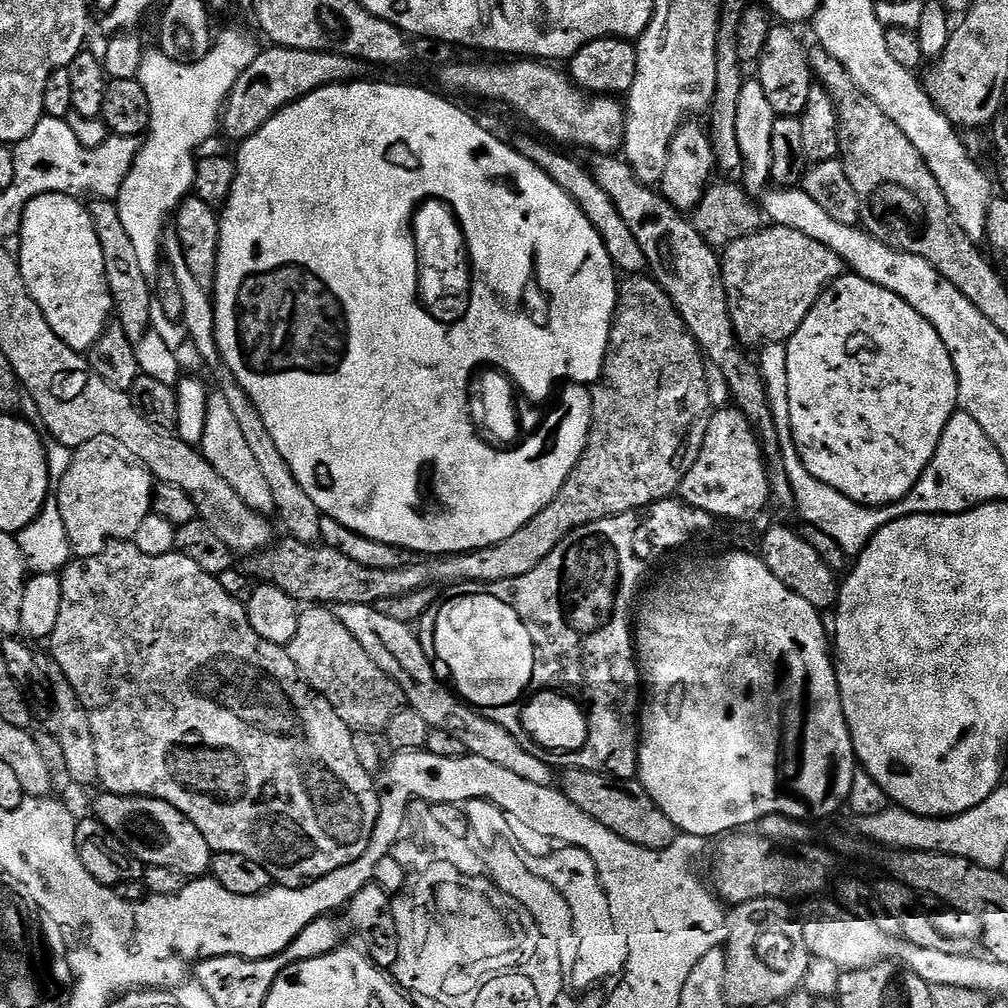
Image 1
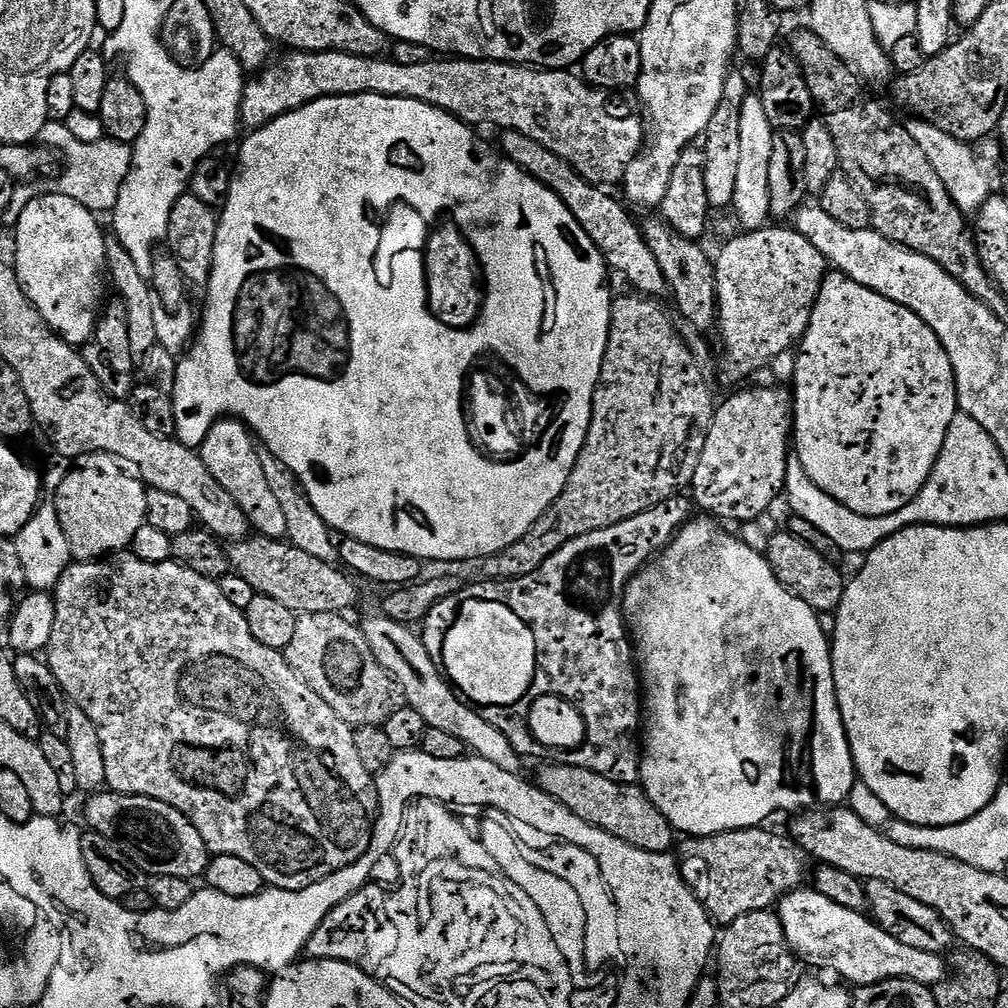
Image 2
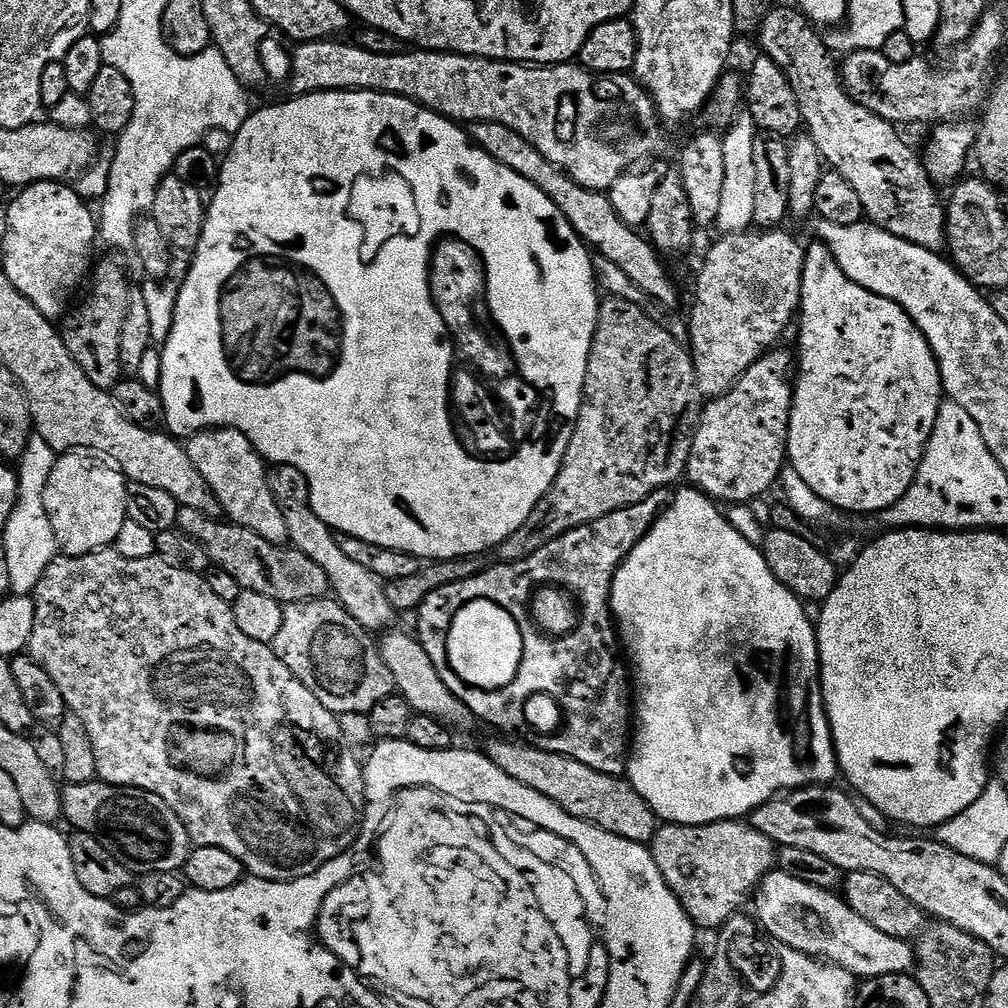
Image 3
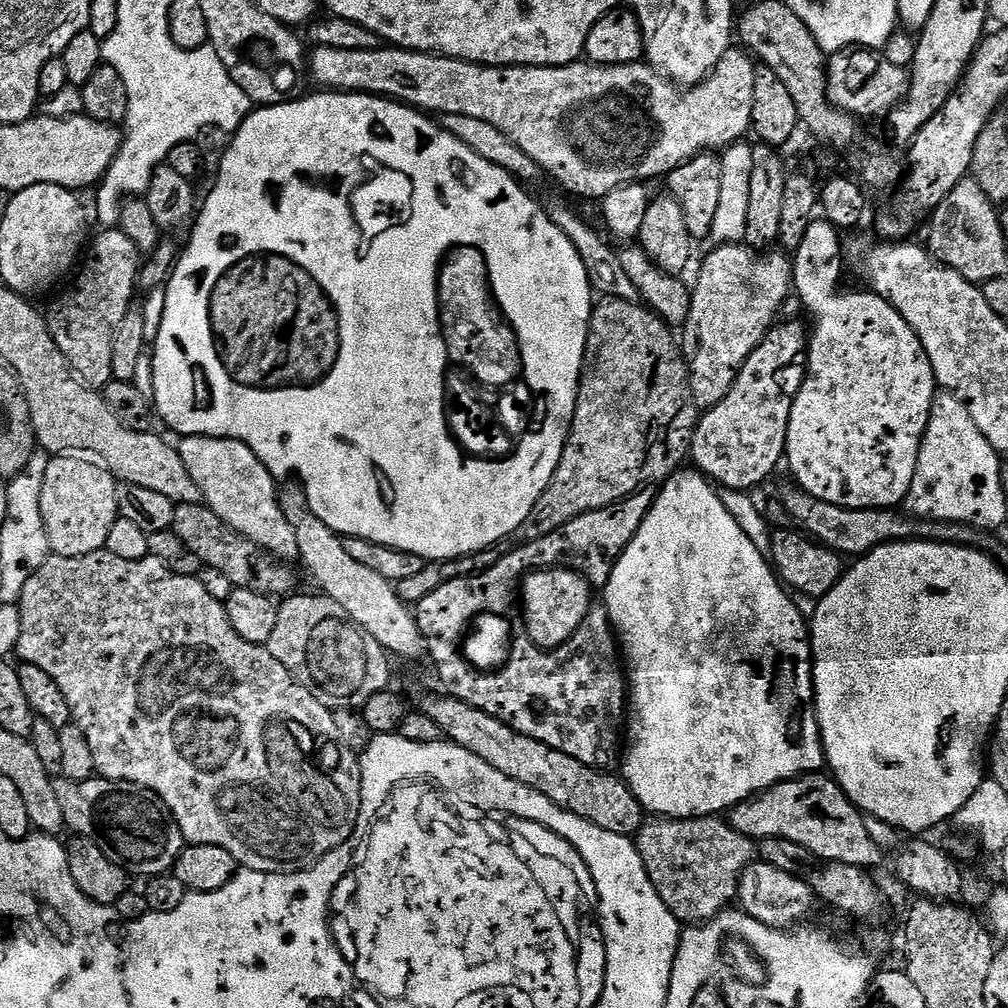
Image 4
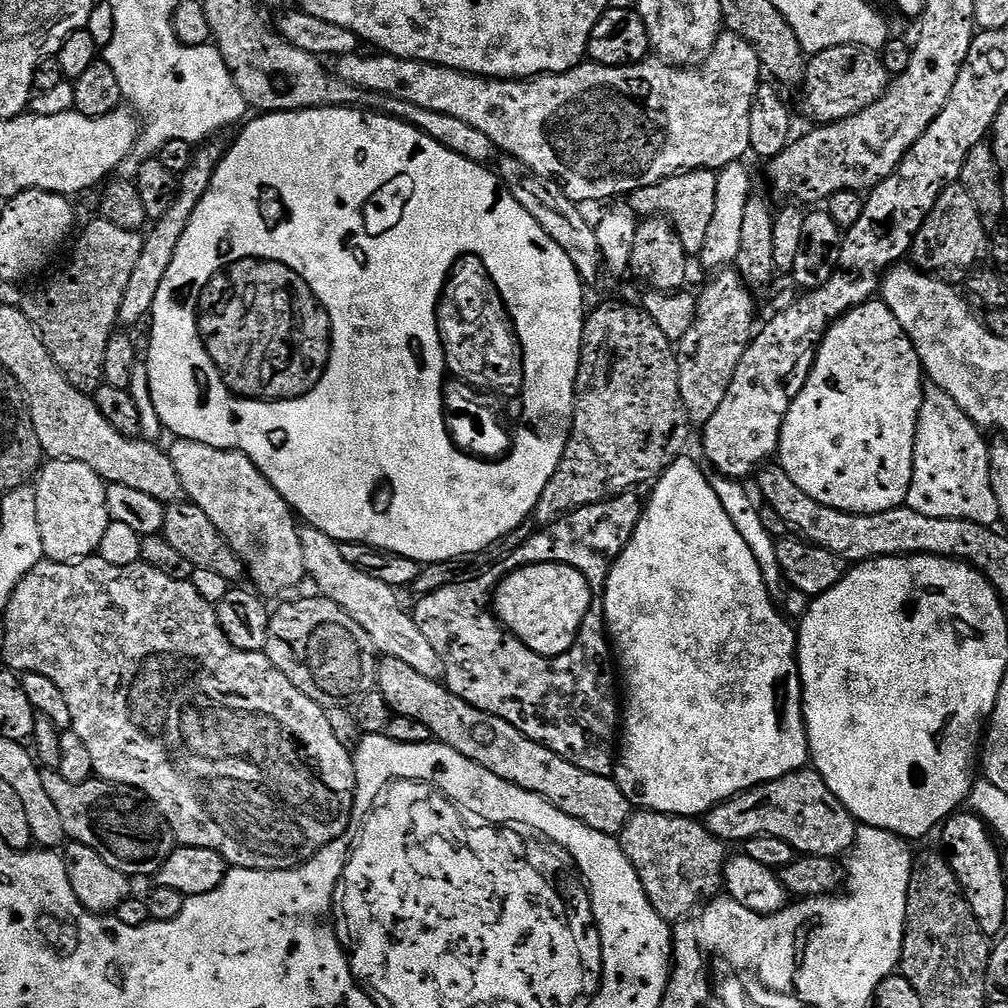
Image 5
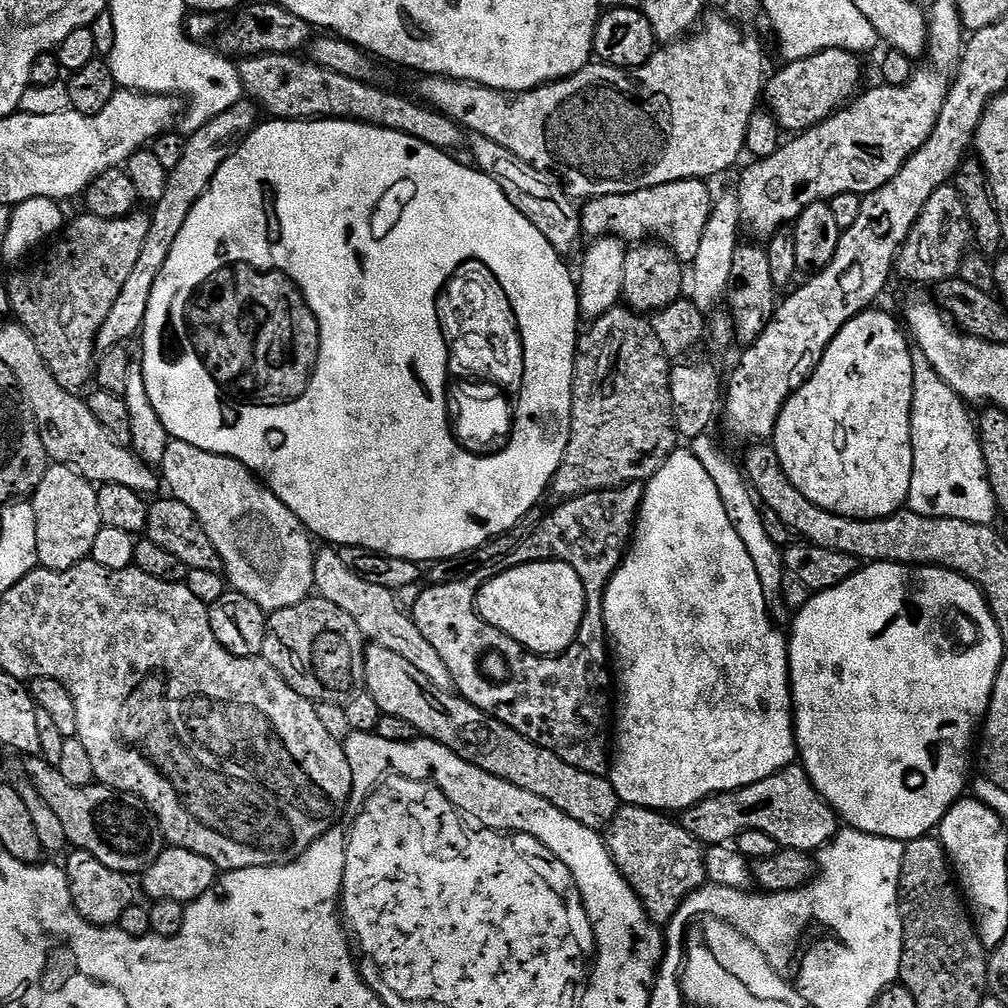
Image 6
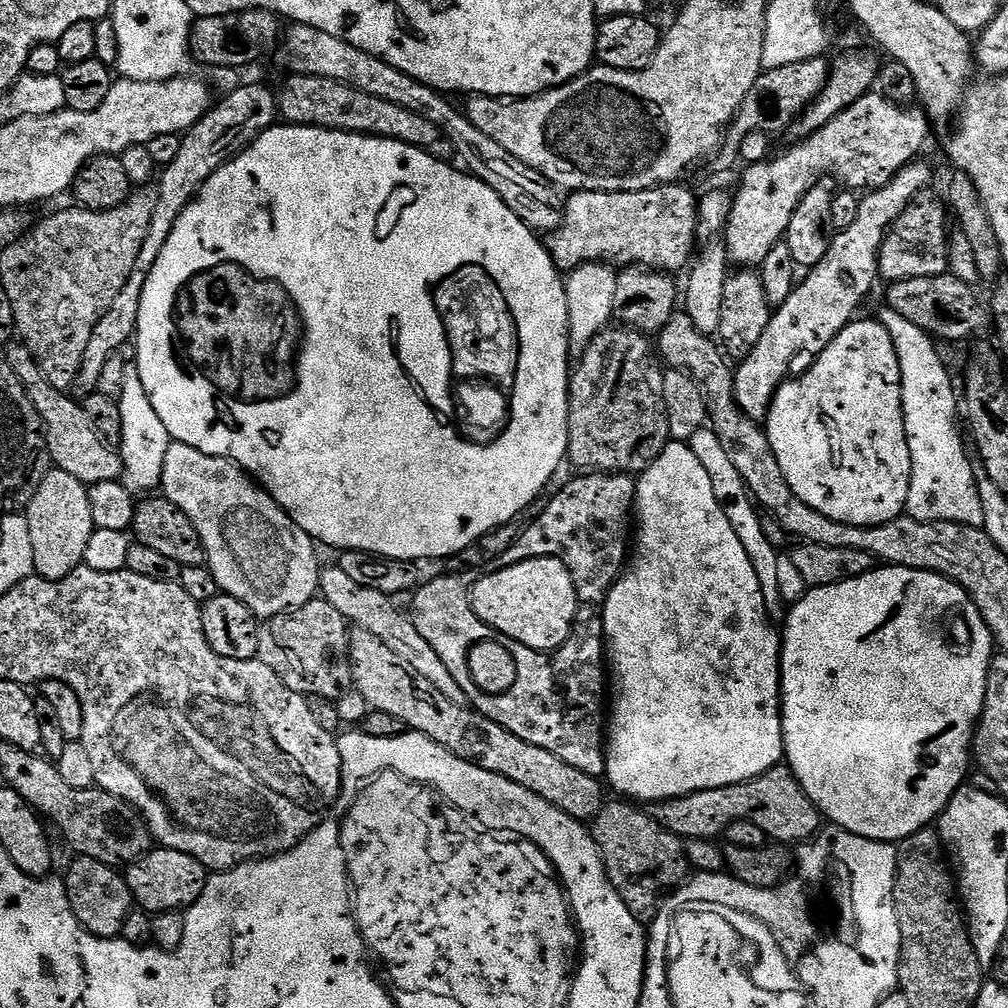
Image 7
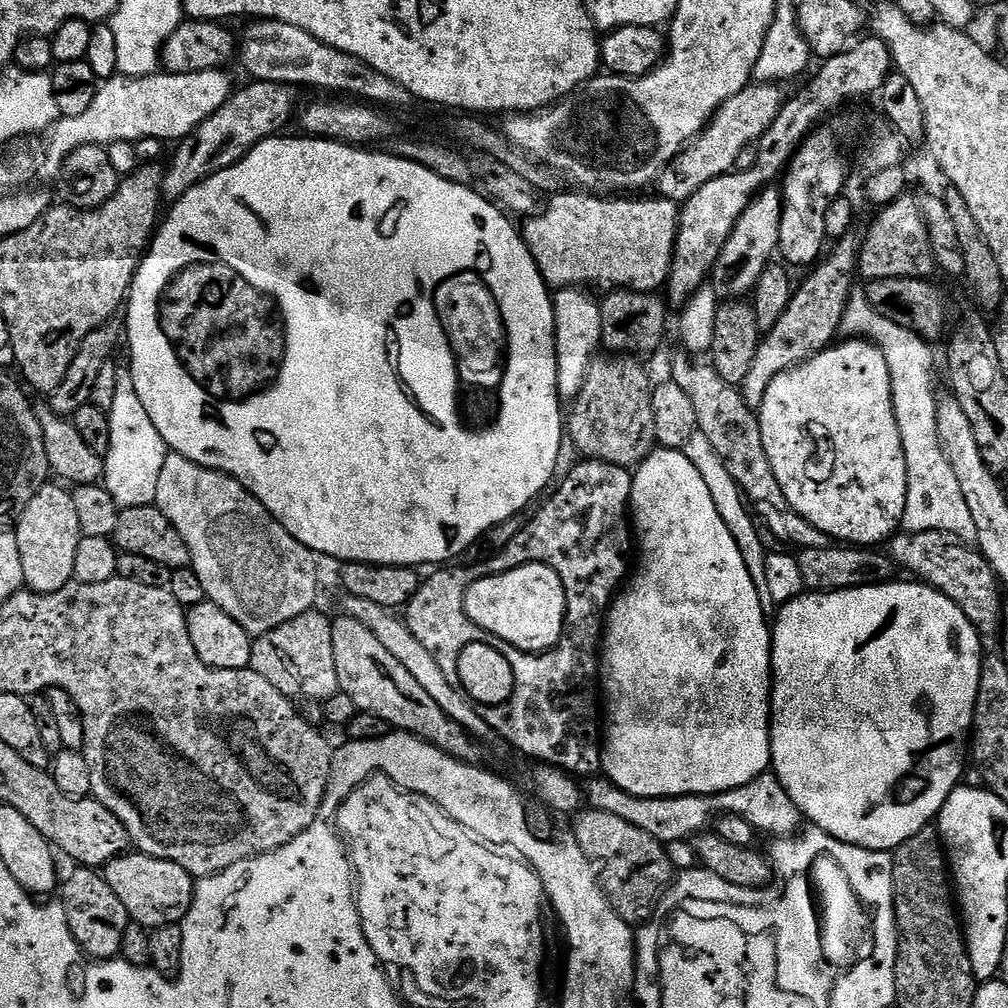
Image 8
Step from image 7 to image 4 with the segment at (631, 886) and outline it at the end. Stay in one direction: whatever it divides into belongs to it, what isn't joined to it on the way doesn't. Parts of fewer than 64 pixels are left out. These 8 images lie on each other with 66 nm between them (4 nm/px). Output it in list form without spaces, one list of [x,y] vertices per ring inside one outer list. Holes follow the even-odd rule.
[[[652,818],[634,839],[638,854],[642,854],[646,874],[650,874],[650,882],[654,882],[654,890],[658,890],[662,902],[666,902],[669,910],[688,926],[700,926],[703,920],[715,921],[716,916],[737,899],[744,869],[758,856],[753,840],[738,834],[724,818]]]

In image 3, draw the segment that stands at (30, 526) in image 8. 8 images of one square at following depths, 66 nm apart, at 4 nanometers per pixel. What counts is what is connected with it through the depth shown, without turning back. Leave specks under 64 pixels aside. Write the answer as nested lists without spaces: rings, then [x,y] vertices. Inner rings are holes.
[[[91,450],[63,453],[44,491],[46,514],[50,514],[50,526],[54,526],[57,549],[65,556],[85,556],[111,549],[129,519],[128,485],[124,473],[103,454]]]

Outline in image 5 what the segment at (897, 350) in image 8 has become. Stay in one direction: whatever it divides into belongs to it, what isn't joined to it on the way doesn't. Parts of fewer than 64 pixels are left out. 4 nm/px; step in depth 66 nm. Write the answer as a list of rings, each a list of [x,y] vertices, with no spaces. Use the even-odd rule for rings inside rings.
[[[925,387],[922,410],[918,414],[907,507],[926,514],[926,518],[958,518],[995,525],[1000,518],[1000,507],[998,498],[994,498],[994,486],[990,484],[989,441],[983,435],[943,388]]]

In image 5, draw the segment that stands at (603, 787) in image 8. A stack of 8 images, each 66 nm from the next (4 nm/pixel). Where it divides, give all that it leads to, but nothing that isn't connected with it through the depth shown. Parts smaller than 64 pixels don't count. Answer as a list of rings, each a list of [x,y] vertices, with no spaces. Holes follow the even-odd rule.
[[[811,766],[759,784],[757,788],[739,792],[730,800],[723,800],[706,813],[706,826],[710,834],[725,842],[743,842],[755,836],[773,836],[782,838],[782,842],[790,842],[798,854],[833,858],[851,853],[858,827],[850,810],[846,810],[846,806],[834,798],[830,786],[826,786],[824,779]]]

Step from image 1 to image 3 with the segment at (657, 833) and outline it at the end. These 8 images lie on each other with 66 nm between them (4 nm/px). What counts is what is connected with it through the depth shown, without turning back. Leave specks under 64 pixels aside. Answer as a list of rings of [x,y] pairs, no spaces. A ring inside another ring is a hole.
[[[512,738],[500,739],[504,740],[489,742],[486,755],[506,774],[550,798],[561,812],[569,812],[573,821],[585,820],[630,842],[651,845],[658,827],[658,817],[627,779],[590,770],[590,766],[582,766],[582,762],[574,758],[547,752],[535,744],[517,742]]]

